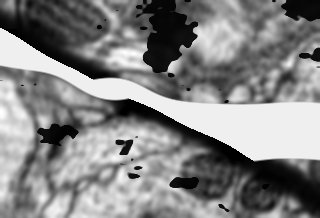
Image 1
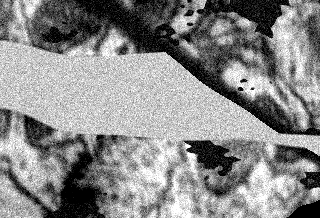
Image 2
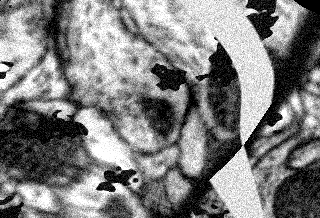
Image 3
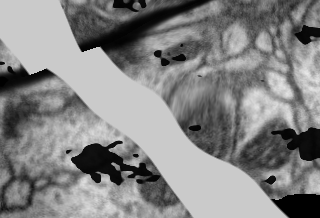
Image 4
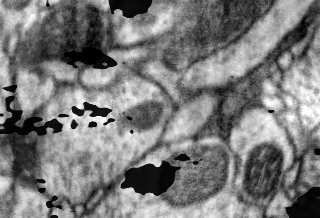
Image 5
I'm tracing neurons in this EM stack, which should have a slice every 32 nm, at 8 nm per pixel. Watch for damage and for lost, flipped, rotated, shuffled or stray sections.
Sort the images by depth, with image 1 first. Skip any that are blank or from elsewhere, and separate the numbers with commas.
1, 4, 2, 3, 5

